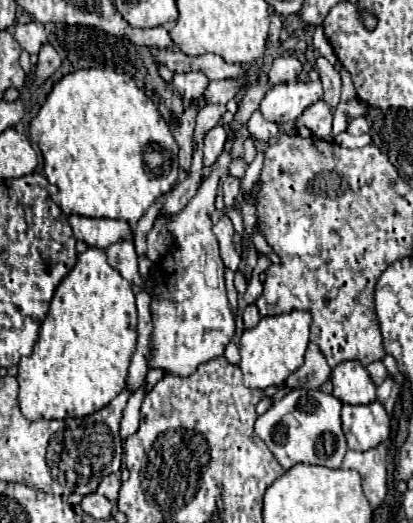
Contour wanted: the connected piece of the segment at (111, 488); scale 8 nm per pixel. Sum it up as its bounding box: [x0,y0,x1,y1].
[98,475,120,503]

